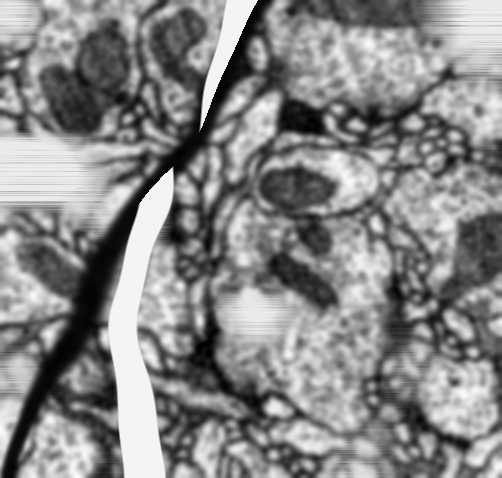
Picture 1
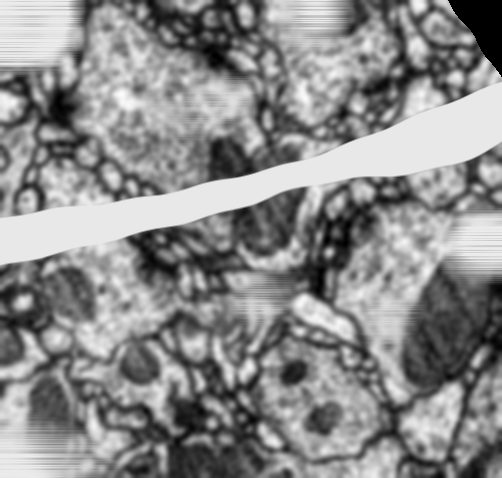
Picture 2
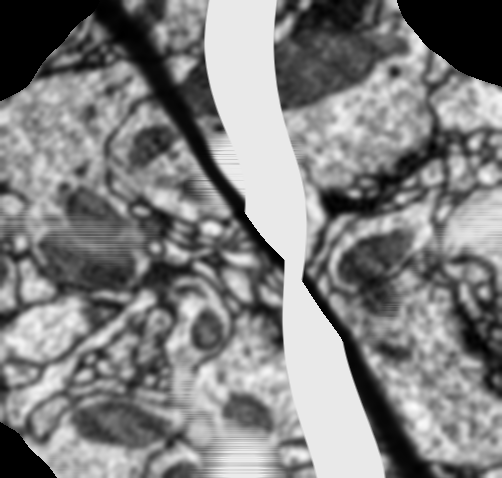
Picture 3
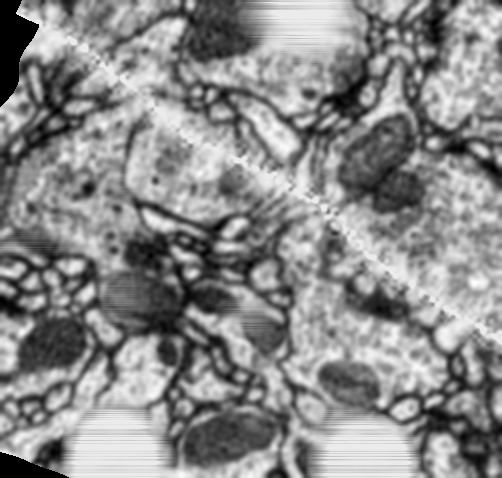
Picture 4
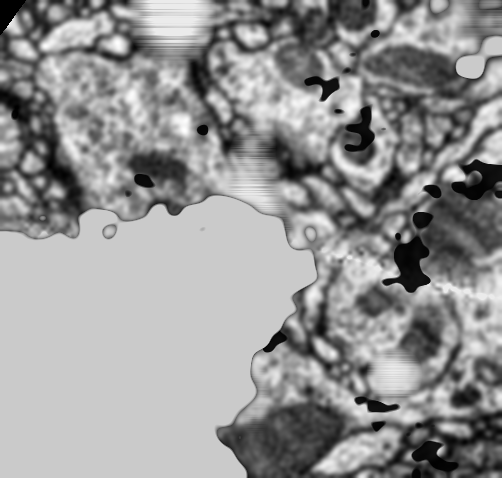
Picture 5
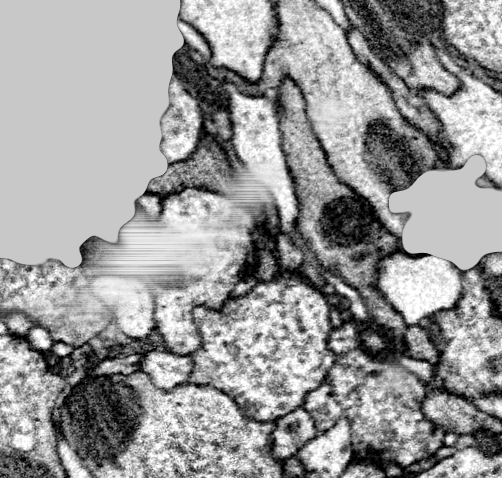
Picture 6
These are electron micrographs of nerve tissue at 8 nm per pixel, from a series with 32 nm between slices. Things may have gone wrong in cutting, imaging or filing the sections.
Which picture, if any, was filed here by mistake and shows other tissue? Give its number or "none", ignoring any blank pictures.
6

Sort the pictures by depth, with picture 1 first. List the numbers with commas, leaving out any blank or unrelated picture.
1, 5, 3, 2, 4

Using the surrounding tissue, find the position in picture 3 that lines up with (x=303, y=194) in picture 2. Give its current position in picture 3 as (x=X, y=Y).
(x=398, y=228)

